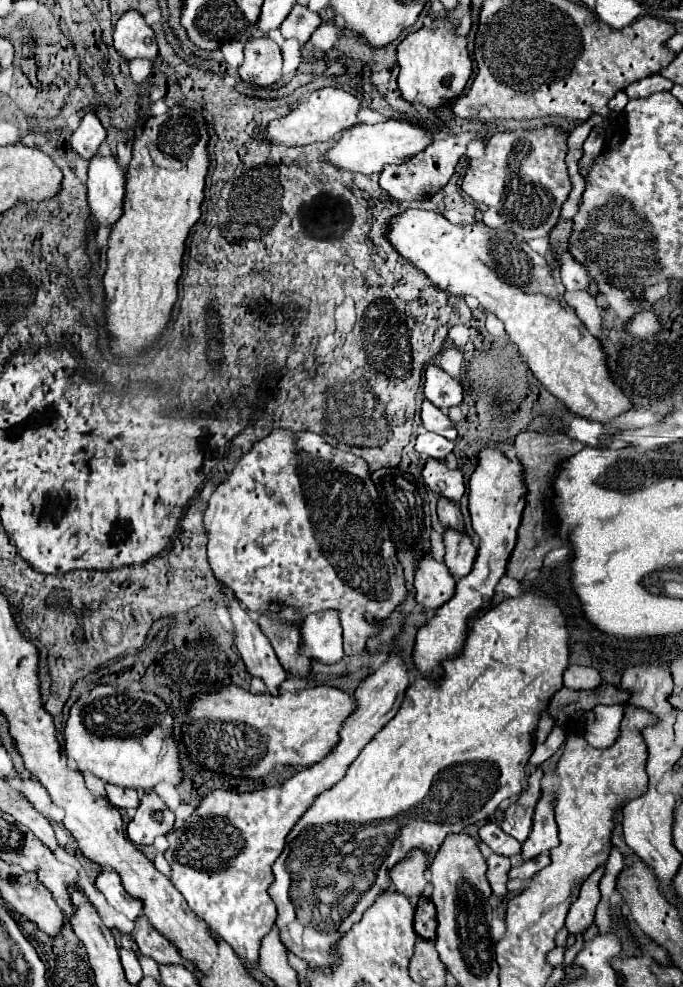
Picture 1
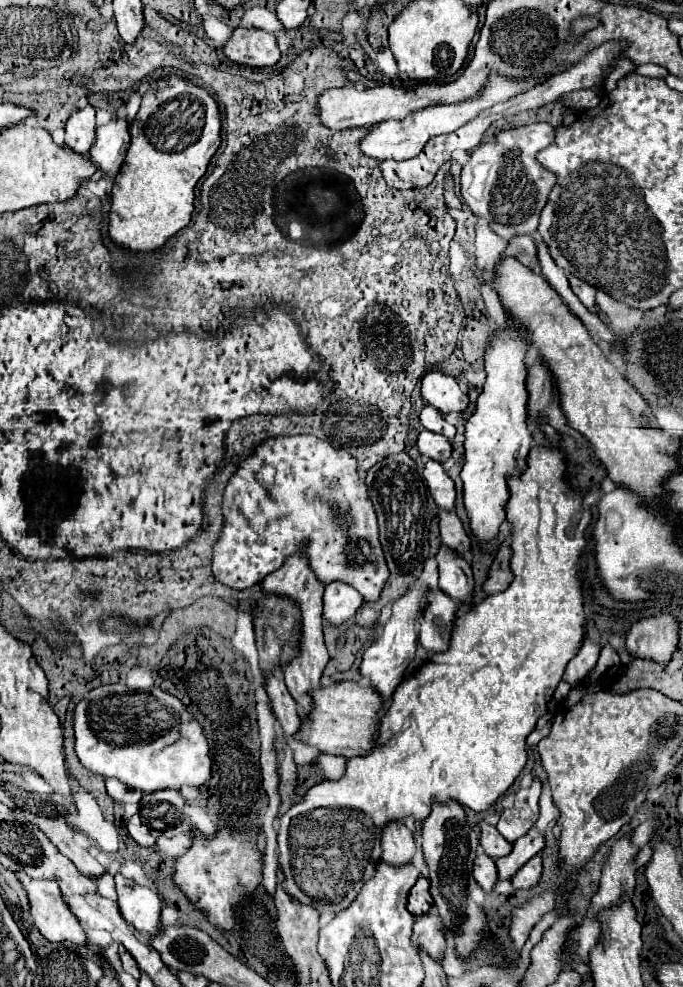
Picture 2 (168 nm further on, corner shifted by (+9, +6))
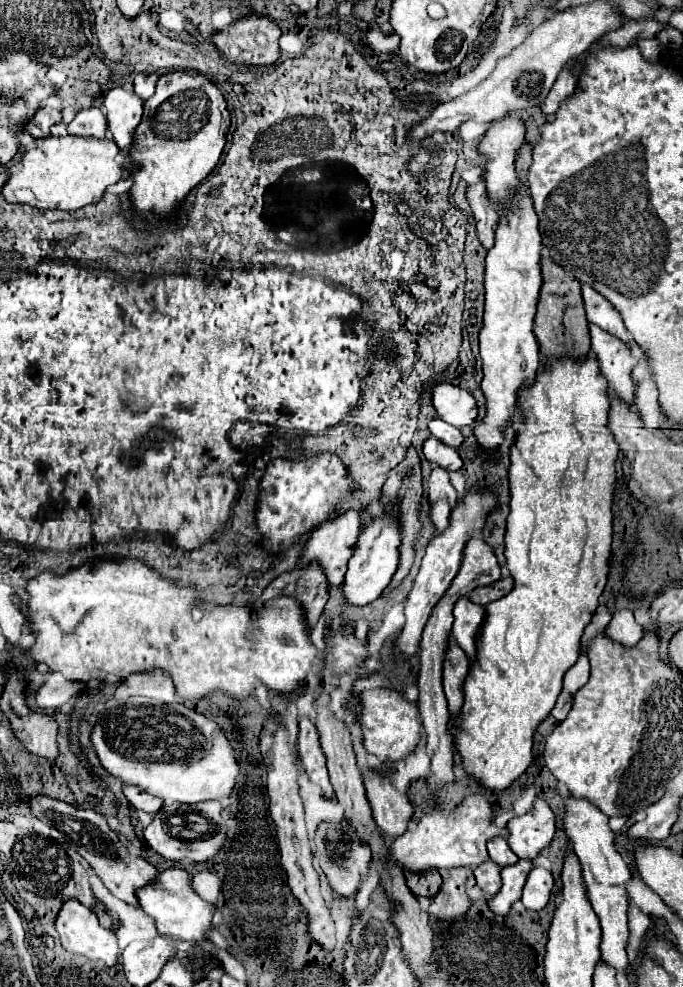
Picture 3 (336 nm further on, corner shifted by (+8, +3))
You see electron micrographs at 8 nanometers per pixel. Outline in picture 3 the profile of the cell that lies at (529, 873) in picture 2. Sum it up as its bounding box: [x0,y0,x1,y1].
[522,867,554,911]

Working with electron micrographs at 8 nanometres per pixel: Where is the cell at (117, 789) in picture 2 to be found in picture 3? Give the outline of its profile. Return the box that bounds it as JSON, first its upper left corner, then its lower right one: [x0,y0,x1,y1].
[124,785,164,813]

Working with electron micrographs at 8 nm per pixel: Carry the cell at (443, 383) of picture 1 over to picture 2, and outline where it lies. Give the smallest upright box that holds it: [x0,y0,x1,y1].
[421,370,469,412]

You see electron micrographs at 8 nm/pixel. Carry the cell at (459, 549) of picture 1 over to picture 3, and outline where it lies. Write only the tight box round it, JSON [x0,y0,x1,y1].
[452,597,484,661]

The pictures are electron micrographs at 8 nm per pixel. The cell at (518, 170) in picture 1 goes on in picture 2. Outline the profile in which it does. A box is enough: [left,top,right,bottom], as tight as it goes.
[461,122,557,238]

